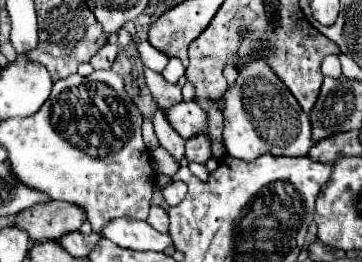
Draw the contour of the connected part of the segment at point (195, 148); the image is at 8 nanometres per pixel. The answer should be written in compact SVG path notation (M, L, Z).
M205 135L199 137L189 137L185 141L185 157L187 161L195 161L195 163L205 163L211 157L211 149L209 149L209 139Z

